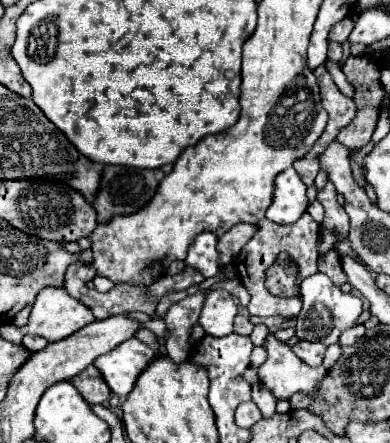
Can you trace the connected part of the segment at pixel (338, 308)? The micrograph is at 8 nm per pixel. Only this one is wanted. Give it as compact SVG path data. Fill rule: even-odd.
M312 274L308 276L300 286L302 296L302 312L296 318L296 338L308 340L308 342L324 342L326 346L338 344L338 338L344 330L352 328L362 314L362 300L344 294L338 286L332 286L332 282L326 278L326 274Z

